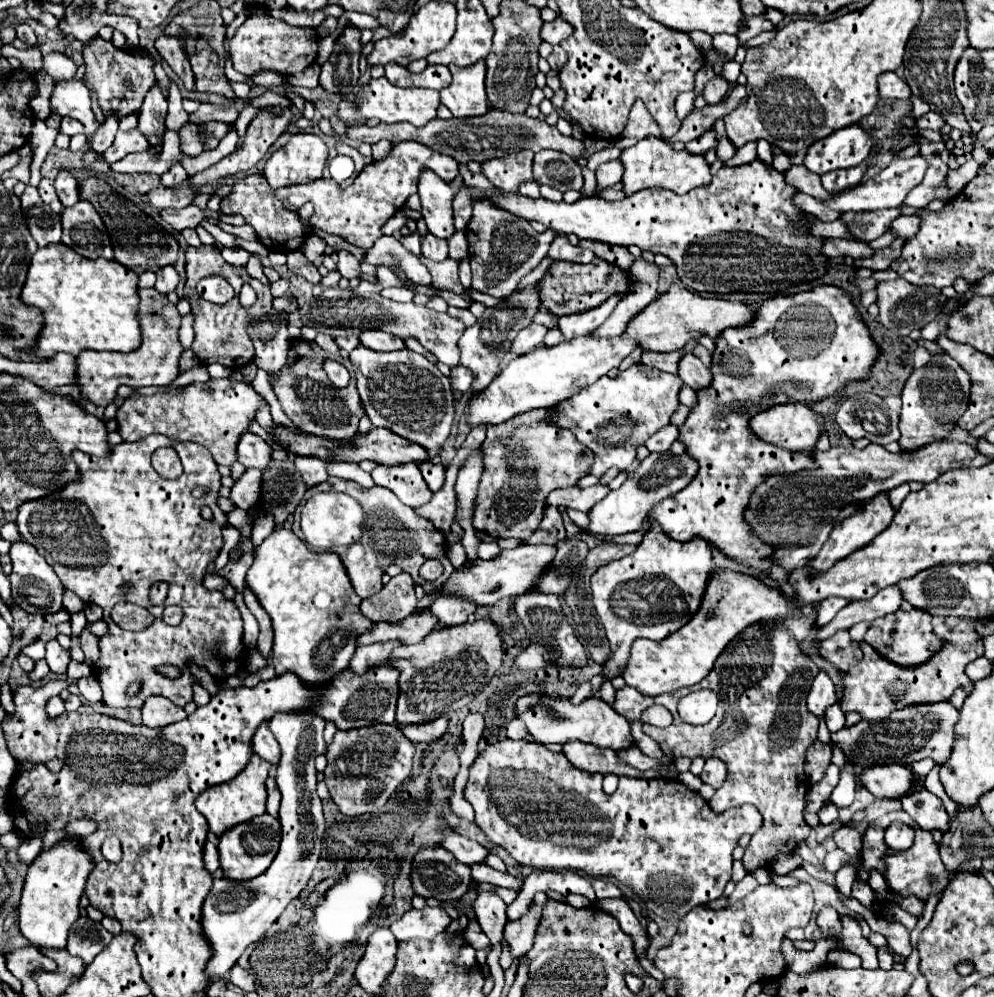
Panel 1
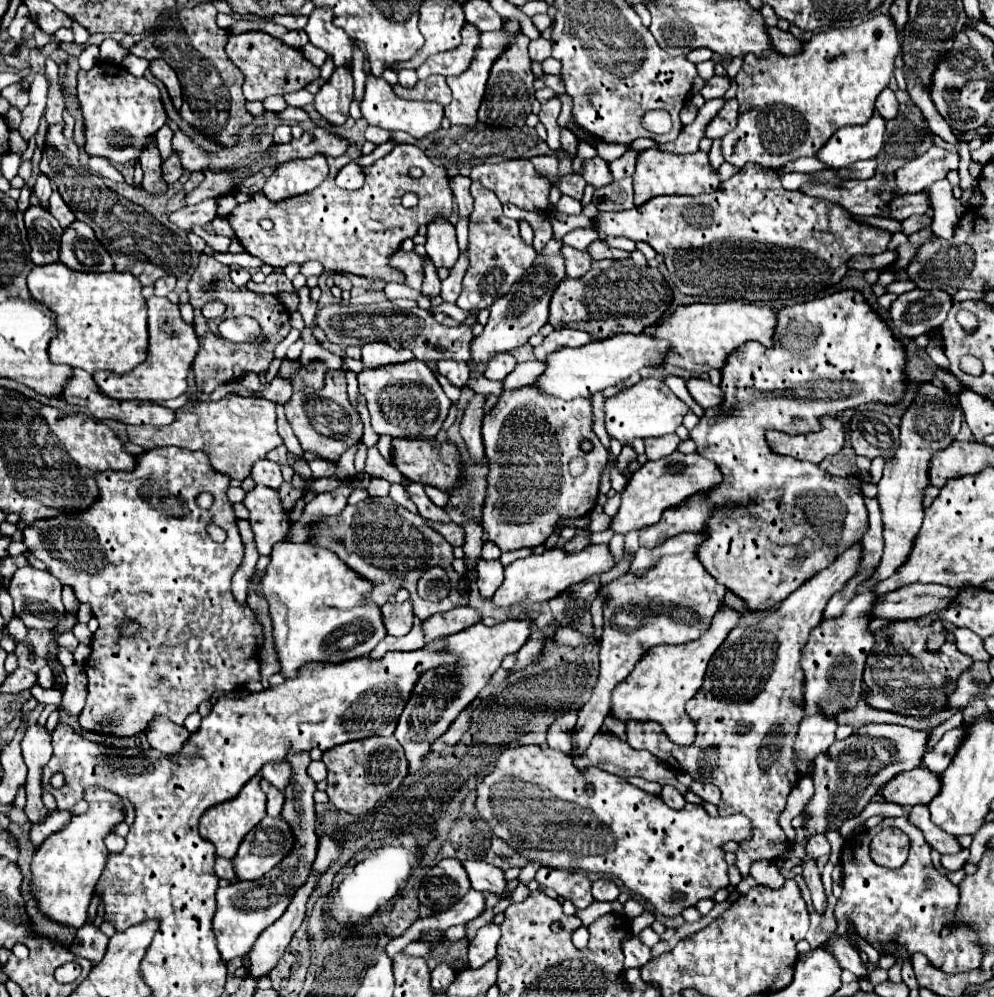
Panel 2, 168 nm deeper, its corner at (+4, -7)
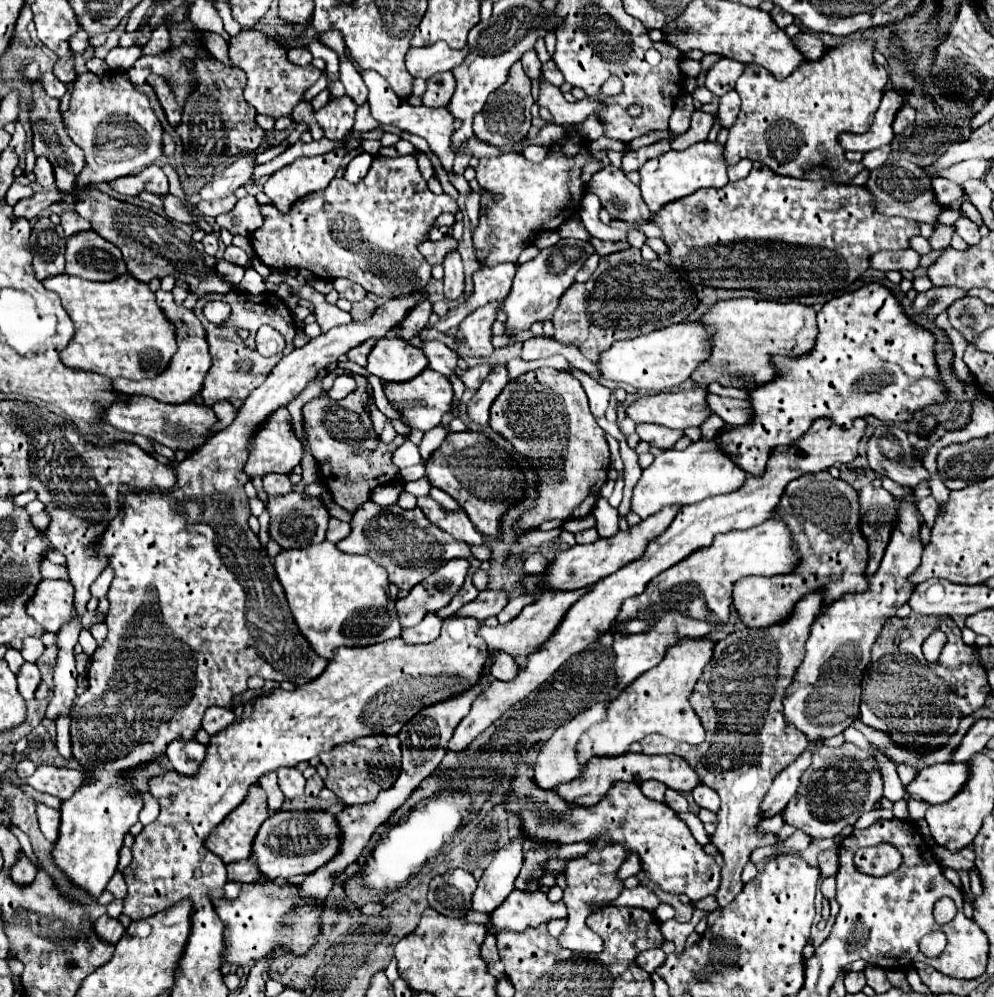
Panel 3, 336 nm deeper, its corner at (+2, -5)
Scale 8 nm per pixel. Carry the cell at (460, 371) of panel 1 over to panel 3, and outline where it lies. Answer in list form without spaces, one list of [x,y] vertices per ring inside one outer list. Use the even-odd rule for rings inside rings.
[[[423,342],[421,350],[425,352],[431,370],[435,370],[435,372],[439,372],[439,374],[443,374],[447,378],[451,378],[455,374],[459,356],[451,348],[447,348],[441,342]]]

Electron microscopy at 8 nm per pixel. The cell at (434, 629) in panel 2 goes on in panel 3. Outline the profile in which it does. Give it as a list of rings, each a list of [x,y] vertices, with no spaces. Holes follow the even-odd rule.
[[[485,590],[485,592],[479,592],[479,596],[473,602],[461,606],[457,616],[471,616],[479,624],[483,624],[489,616],[497,616],[505,608],[507,602],[509,602],[509,598],[505,592]]]

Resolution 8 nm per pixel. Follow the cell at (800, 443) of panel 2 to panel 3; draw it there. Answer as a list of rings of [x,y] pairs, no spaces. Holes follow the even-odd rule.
[[[817,420],[807,430],[807,436],[799,438],[789,448],[779,448],[779,446],[773,448],[773,452],[767,460],[767,470],[761,478],[747,476],[745,484],[737,492],[713,496],[713,498],[701,500],[697,504],[681,508],[679,514],[675,516],[675,520],[671,522],[671,526],[663,534],[659,534],[655,540],[649,542],[645,554],[639,560],[635,560],[633,564],[627,564],[625,568],[621,568],[621,572],[617,572],[613,576],[601,578],[601,582],[593,584],[593,588],[585,596],[581,596],[581,600],[577,600],[577,604],[573,604],[573,608],[569,608],[569,614],[565,614],[565,620],[561,620],[561,624],[557,626],[557,632],[553,632],[553,636],[549,636],[549,640],[545,640],[545,646],[541,646],[541,652],[529,654],[527,666],[521,668],[519,674],[513,680],[509,680],[509,682],[493,680],[475,698],[471,712],[455,728],[455,734],[449,740],[449,750],[455,750],[455,752],[465,750],[509,706],[527,698],[537,686],[541,686],[545,680],[549,680],[549,676],[553,672],[557,672],[563,662],[567,662],[573,654],[585,650],[591,642],[595,642],[597,632],[605,632],[605,630],[611,628],[611,622],[617,618],[623,600],[629,598],[629,596],[641,594],[645,590],[645,586],[657,574],[661,574],[663,570],[681,562],[691,552],[705,548],[705,546],[711,546],[711,542],[717,534],[725,534],[729,530],[745,530],[745,528],[763,524],[769,518],[771,510],[777,506],[785,486],[791,480],[799,478],[801,474],[827,470],[835,462],[841,462],[841,464],[851,462],[857,456],[857,446],[859,446],[859,440],[863,436],[863,430],[865,430],[865,420],[859,420],[857,432],[853,428],[847,430],[847,428],[835,426],[829,420]]]

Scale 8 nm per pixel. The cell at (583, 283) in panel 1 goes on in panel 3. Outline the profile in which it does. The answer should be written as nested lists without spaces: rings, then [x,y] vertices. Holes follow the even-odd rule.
[[[627,248],[609,256],[603,256],[597,270],[593,276],[585,282],[579,284],[575,282],[565,296],[561,296],[559,306],[553,314],[553,324],[555,324],[555,340],[563,344],[577,344],[583,352],[585,358],[595,362],[599,358],[599,352],[609,348],[617,340],[631,340],[641,334],[651,334],[653,330],[659,330],[663,326],[671,326],[677,322],[683,322],[699,304],[693,288],[677,276],[677,272],[661,262],[661,260],[645,260],[641,258],[641,252],[637,248]]]

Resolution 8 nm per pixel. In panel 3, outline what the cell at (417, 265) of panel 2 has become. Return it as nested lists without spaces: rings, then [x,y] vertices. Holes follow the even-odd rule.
[[[445,238],[445,240],[439,240],[439,242],[429,242],[429,240],[425,240],[425,242],[421,242],[417,248],[419,248],[419,252],[425,256],[425,260],[427,260],[431,266],[435,266],[435,264],[441,264],[441,260],[445,258],[445,254],[447,254],[449,250],[455,250],[455,248],[457,248],[457,240],[453,240],[453,238]]]

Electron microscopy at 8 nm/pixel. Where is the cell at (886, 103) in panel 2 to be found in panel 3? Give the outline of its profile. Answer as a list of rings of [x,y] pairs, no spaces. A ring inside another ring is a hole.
[[[903,104],[903,106],[901,106],[901,112],[897,112],[897,116],[895,116],[895,120],[893,120],[893,130],[895,130],[895,134],[901,134],[913,120],[915,120],[915,110],[913,110],[909,104]]]

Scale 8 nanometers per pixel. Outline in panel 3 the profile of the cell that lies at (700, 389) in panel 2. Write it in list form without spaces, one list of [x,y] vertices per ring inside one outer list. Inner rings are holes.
[[[707,392],[707,404],[717,416],[721,416],[731,426],[747,424],[751,420],[751,406],[745,400],[723,398],[713,392]]]

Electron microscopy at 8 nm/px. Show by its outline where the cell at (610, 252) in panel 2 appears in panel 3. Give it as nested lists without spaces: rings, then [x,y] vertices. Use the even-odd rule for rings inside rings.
[[[591,238],[591,244],[595,246],[595,252],[599,256],[607,256],[607,254],[629,248],[629,242],[605,242],[605,240],[597,240],[597,238]]]

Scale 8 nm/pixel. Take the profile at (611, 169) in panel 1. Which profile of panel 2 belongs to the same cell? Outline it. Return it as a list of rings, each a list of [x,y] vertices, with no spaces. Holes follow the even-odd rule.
[[[627,150],[621,158],[613,160],[611,166],[611,174],[615,180],[621,180],[625,176],[631,176],[635,172],[635,158],[639,156],[639,150]]]

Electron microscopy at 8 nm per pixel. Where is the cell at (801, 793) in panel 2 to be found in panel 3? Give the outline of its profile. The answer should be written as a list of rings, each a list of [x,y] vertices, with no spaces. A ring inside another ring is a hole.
[[[779,812],[777,816],[765,818],[765,820],[759,824],[759,832],[779,832],[779,830],[785,826],[785,820],[781,820],[781,814],[783,814],[783,812]]]

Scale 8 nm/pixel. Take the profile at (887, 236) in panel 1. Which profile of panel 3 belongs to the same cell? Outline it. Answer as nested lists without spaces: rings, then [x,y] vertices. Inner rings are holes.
[[[946,209],[939,214],[937,224],[953,225],[961,214],[963,214],[961,209]]]

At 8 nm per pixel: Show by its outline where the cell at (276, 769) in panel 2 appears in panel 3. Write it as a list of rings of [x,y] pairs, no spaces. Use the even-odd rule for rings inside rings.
[[[279,768],[277,776],[285,798],[297,798],[303,794],[303,788],[305,788],[303,772],[299,772],[297,768]]]

